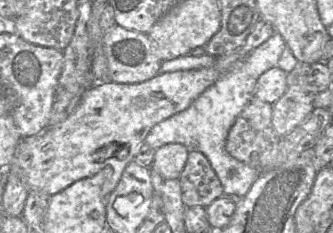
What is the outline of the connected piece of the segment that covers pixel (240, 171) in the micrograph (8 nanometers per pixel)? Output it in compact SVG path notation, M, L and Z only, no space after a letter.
M275 31L268 40L238 60L186 110L156 124L146 136L145 143L154 150L169 143L177 143L184 145L189 151L204 154L221 182L224 195L244 197L260 174L232 157L226 150L226 140L237 117L250 102L258 78L267 70L277 67L286 47L283 37Z

